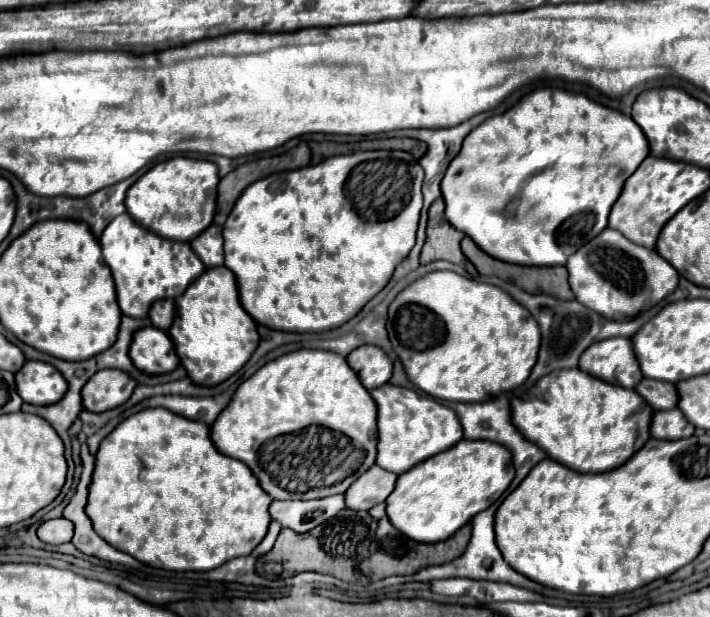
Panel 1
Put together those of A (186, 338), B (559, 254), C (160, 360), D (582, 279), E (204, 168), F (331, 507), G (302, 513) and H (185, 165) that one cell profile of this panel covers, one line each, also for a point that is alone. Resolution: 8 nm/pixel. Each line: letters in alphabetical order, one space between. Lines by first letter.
A
B
C
D
E H
F G

